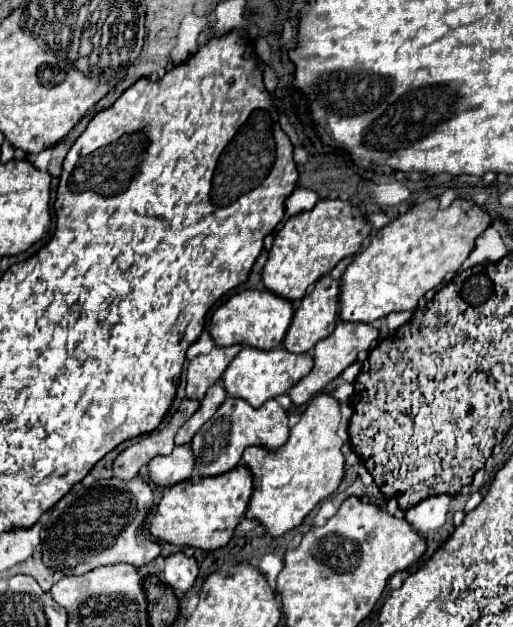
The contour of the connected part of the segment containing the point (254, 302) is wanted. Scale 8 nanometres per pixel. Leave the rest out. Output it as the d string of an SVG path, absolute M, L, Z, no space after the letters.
M241 291L229 297L211 317L209 335L217 347L249 345L263 351L271 351L283 343L283 337L293 319L291 301L273 295L271 291Z

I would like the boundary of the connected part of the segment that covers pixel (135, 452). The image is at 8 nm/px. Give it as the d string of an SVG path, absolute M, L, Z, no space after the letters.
M185 399L179 405L179 411L169 419L165 429L157 429L143 437L141 441L129 445L119 457L113 461L113 477L119 477L123 481L133 479L143 465L147 465L149 459L157 455L169 455L173 451L173 437L179 431L179 427L199 409L199 401Z

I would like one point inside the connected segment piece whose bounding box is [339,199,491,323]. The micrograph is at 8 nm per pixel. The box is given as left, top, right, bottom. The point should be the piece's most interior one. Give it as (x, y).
(411, 255)

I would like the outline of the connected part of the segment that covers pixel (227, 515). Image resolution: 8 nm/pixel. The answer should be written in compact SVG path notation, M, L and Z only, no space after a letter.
M245 465L235 467L217 477L191 477L169 487L149 521L149 533L165 543L215 551L229 543L237 523L241 521L253 491L253 477Z

